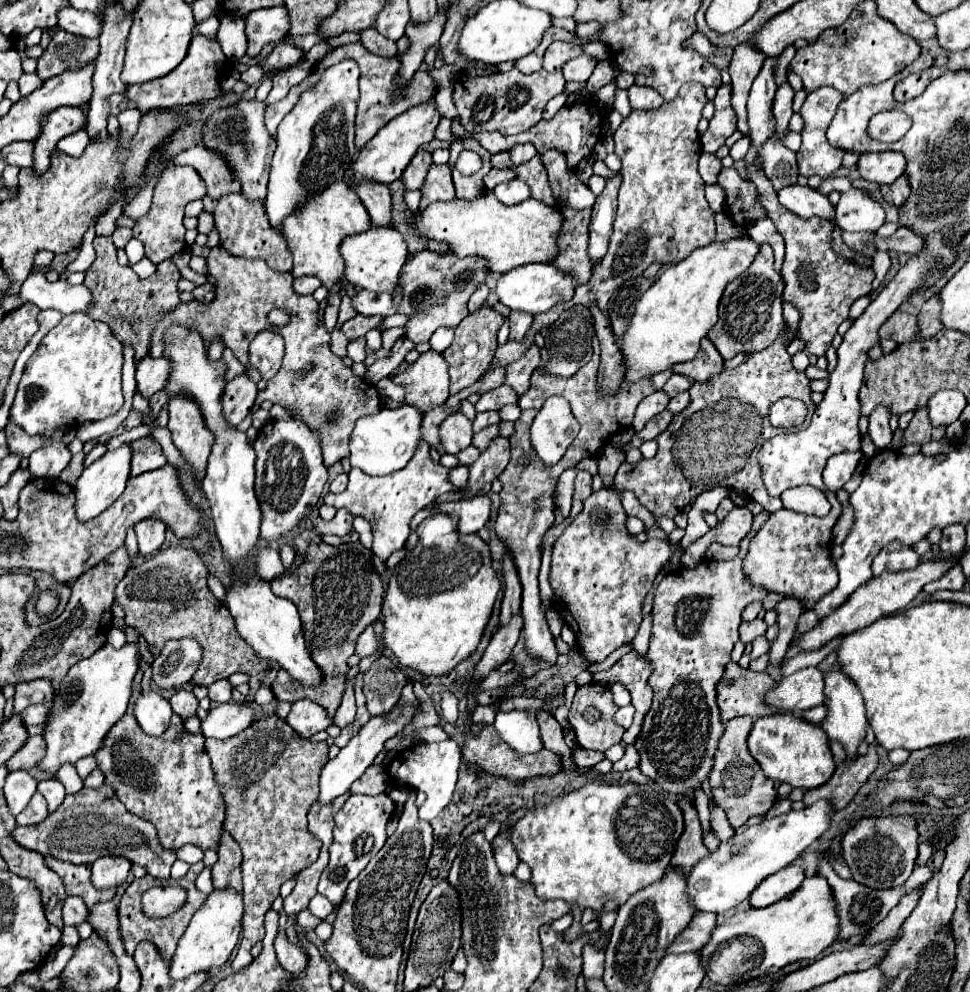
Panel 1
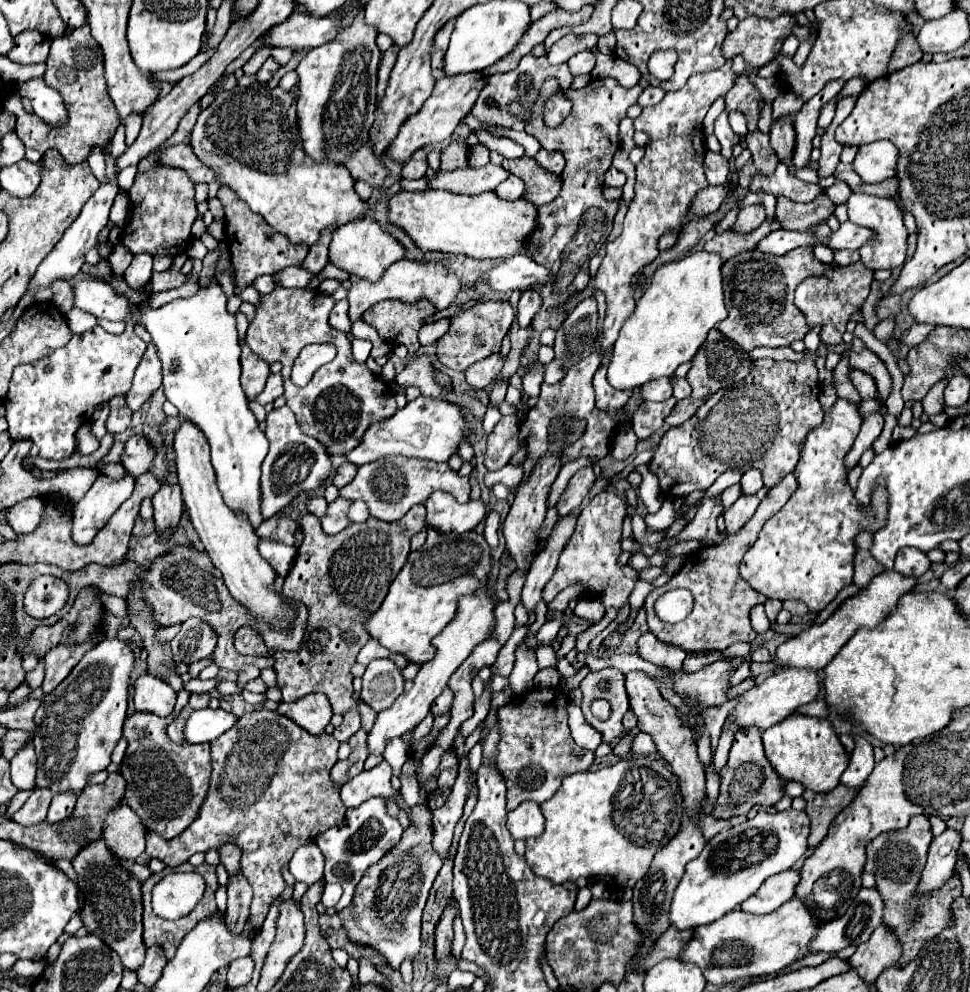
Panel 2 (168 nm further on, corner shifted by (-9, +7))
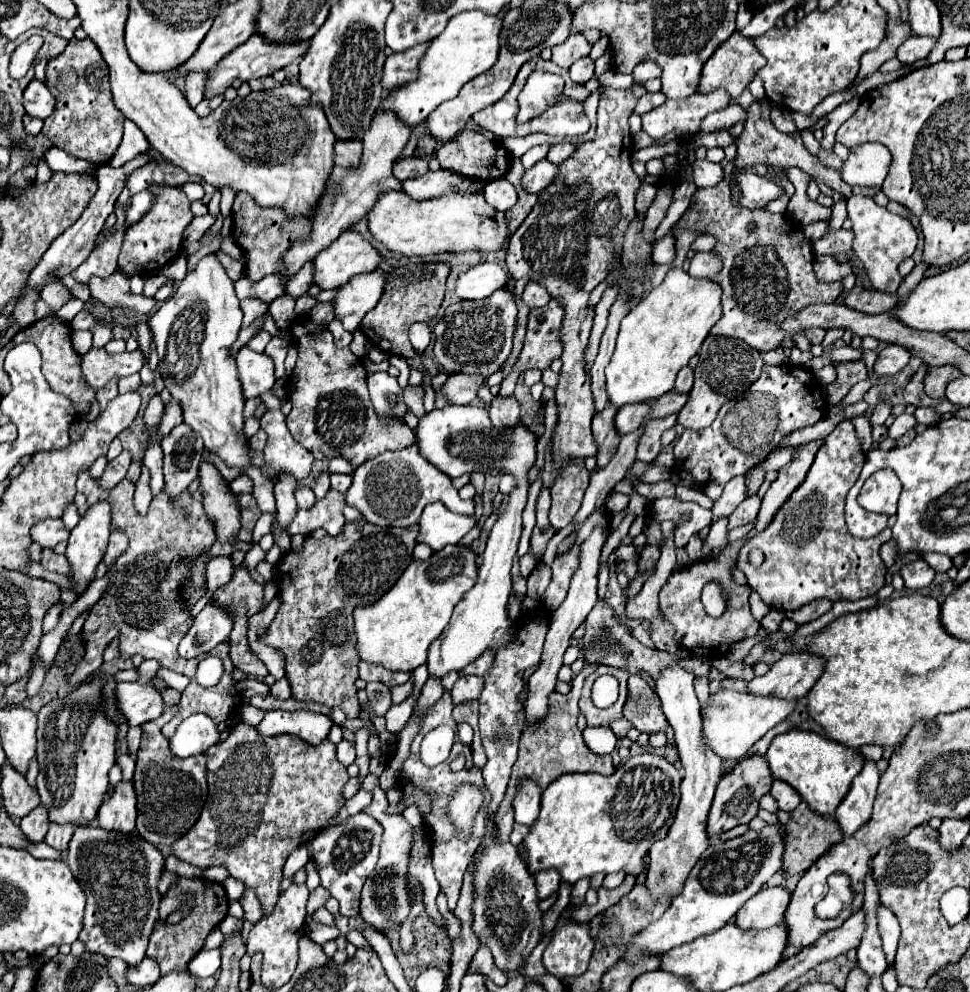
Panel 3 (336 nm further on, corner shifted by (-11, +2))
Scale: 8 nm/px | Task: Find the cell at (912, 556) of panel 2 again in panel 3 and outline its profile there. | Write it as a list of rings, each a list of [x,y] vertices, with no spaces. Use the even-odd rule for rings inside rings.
[[[917,559],[909,565],[905,565],[901,569],[901,575],[905,579],[905,587],[917,591],[917,589],[923,589],[923,587],[931,585],[931,581],[935,577],[935,571],[923,559]]]

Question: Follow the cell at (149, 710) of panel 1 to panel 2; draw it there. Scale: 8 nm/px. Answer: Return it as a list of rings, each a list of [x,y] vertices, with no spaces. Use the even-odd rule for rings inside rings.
[[[141,674],[135,682],[135,710],[151,712],[157,716],[169,716],[175,708],[177,694],[175,690],[161,678],[151,674]]]

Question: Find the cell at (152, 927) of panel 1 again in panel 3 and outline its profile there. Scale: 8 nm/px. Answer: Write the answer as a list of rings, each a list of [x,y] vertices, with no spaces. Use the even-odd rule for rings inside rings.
[[[179,879],[179,883],[161,901],[161,919],[167,917],[169,913],[173,913],[175,909],[179,909],[183,903],[183,899],[173,899],[175,889],[185,895],[193,893],[193,907],[189,909],[189,913],[183,921],[179,921],[177,925],[159,925],[151,935],[151,941],[147,947],[147,957],[151,957],[153,961],[159,963],[161,975],[167,975],[171,971],[185,971],[189,961],[203,949],[203,941],[209,935],[209,931],[215,929],[223,921],[223,917],[227,915],[227,909],[229,909],[227,893],[219,883],[213,883],[207,879]]]

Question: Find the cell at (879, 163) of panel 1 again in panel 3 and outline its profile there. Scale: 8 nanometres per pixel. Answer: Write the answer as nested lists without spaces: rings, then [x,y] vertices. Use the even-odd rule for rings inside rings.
[[[863,143],[849,149],[847,161],[843,161],[841,177],[849,185],[881,187],[891,165],[891,153],[879,143]]]

